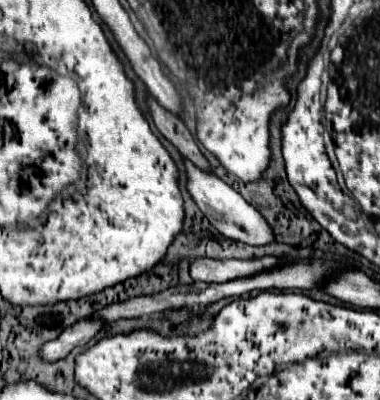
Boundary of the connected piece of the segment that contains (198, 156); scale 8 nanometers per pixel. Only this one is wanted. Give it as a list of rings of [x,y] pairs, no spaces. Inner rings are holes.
[[[152,96],[148,98],[148,104],[150,104],[152,118],[154,118],[154,124],[156,124],[158,132],[160,132],[166,140],[170,140],[170,142],[180,150],[180,154],[184,154],[184,158],[190,160],[196,168],[200,168],[200,170],[204,170],[204,172],[212,172],[208,160],[206,160],[204,154],[200,152],[196,140],[192,138],[192,134],[190,134],[190,130],[184,126],[184,122],[182,122],[178,116],[174,116],[172,112],[164,110]]]

